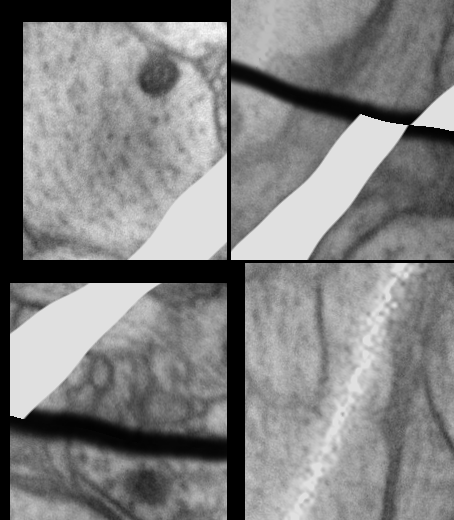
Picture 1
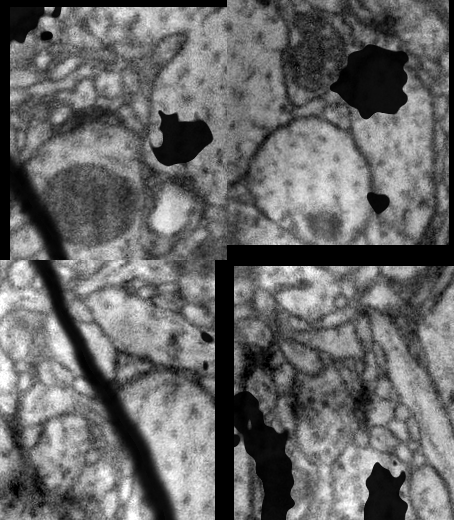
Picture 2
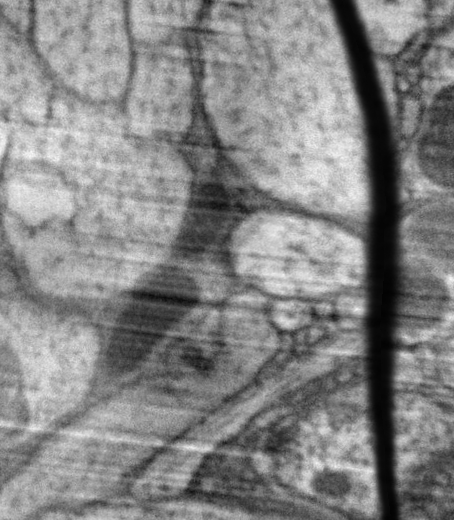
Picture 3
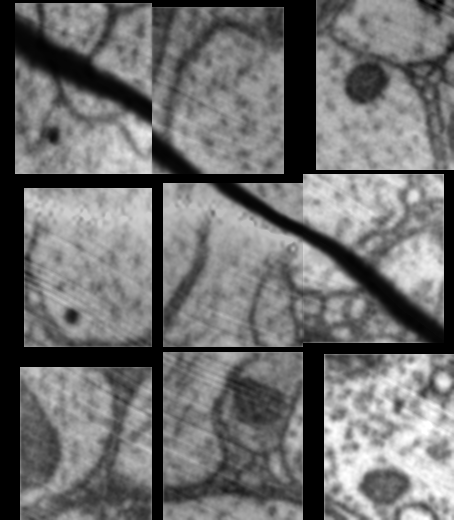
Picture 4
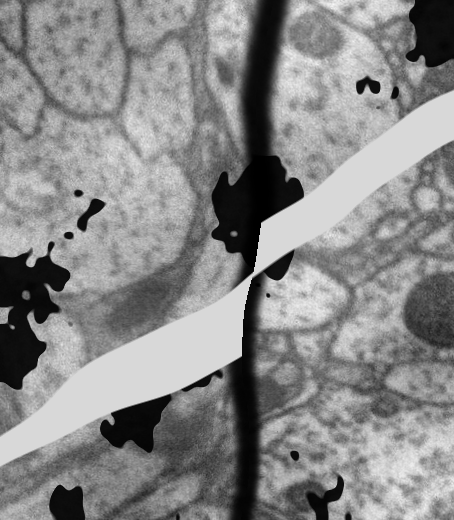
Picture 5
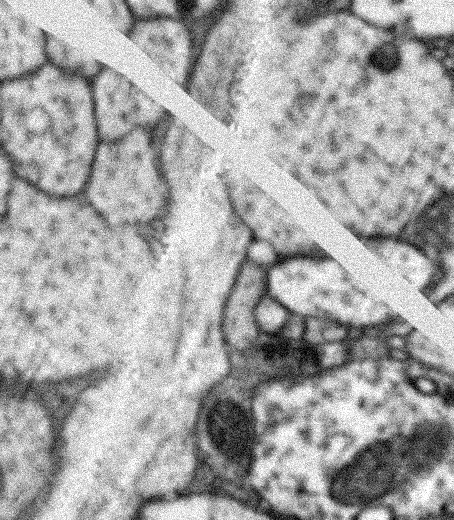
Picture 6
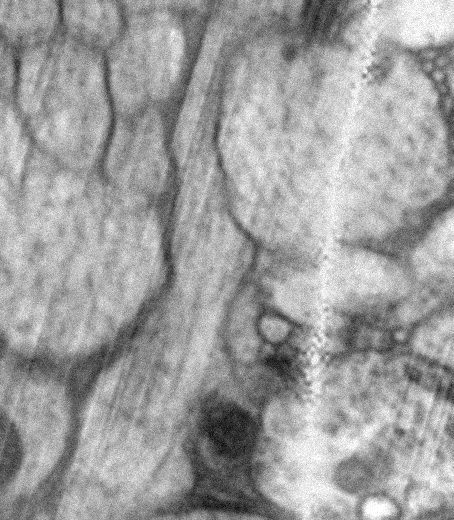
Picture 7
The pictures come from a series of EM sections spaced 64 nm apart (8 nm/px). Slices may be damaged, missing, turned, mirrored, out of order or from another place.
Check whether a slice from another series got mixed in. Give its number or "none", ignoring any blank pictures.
2

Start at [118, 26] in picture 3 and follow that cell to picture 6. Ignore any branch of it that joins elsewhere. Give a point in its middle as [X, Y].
[46, 112]

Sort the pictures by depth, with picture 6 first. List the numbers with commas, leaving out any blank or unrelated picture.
6, 7, 4, 1, 5, 3

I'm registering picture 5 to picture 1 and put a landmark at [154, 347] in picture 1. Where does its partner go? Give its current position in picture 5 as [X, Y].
[343, 328]

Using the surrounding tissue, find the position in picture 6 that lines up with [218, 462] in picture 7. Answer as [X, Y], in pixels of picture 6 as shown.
[215, 450]

